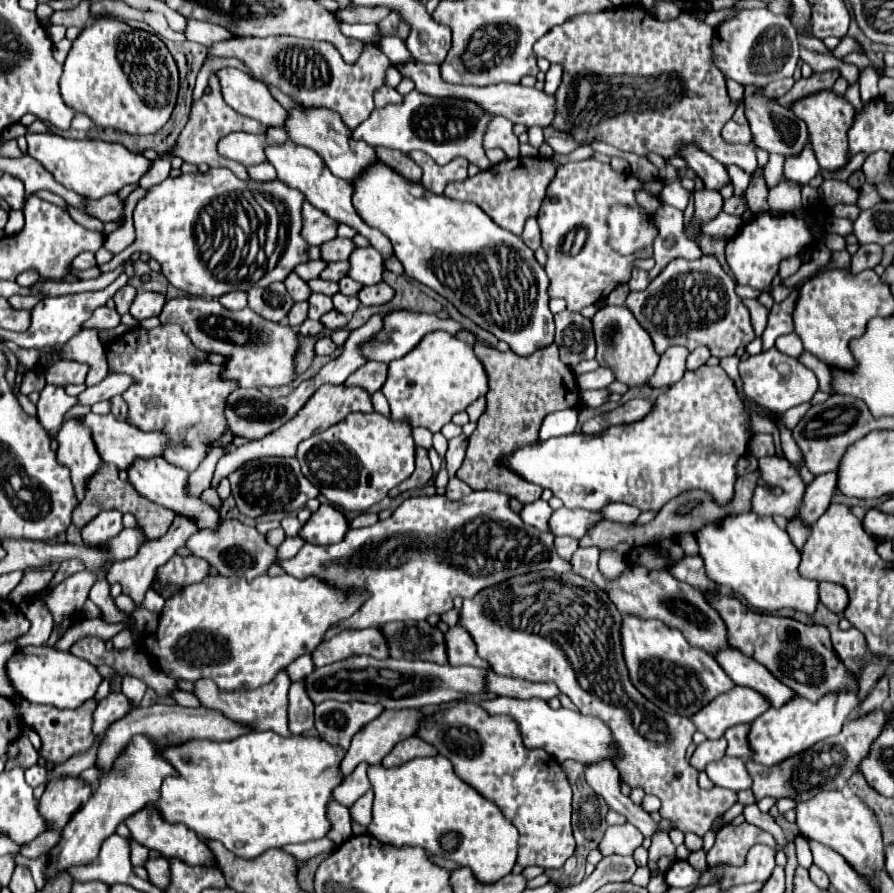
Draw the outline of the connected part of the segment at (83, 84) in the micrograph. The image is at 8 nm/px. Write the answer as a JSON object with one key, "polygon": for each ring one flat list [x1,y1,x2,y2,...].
{"polygon":[[97,17,73,41,73,47,63,65,63,77,59,81,61,97,71,109,89,115,95,121,95,125,103,129,113,127,117,131,133,133,133,135,157,133,169,121,179,91,177,65,175,65,175,73,171,73,167,61,173,61,173,57,157,35,141,29,133,29,131,25,113,17]]}

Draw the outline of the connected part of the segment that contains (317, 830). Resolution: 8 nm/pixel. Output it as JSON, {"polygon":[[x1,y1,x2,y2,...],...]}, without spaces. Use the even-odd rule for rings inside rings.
{"polygon":[[253,731,249,735,241,735,233,741,187,741,181,747,169,747,165,749,165,759,179,771,179,777,167,777,160,787,160,798,157,803,153,803,153,807,161,809,163,819,167,819,169,823,183,823,189,829,193,829,201,839,217,839,221,841,231,853,235,853,241,859,253,859,257,855,261,855,263,851,271,849,271,847,283,847,289,843,305,843,311,839,321,839,329,833,331,829,331,821,327,819,327,805,333,801,333,789,345,779,345,775,339,769,339,763,343,759,343,749,339,745,331,745,321,737,311,737,311,735,291,735,291,737,279,737,273,731],[183,757,189,757,191,763,183,763]]}

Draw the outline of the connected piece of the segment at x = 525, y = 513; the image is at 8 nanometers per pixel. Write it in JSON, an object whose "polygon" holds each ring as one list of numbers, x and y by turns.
{"polygon":[[539,499,539,501,535,501,535,503,525,505,525,507,521,509,519,517,521,517,527,525,533,525,533,527,537,527,537,529,541,529,541,531,549,531,549,517,551,517,551,513,553,513,553,509,549,507,549,503,543,501,543,499]]}

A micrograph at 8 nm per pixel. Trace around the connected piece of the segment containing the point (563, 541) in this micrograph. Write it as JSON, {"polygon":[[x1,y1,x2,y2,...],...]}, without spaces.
{"polygon":[[555,537,555,549,557,549,557,555,565,561,571,559,571,555,577,551,579,547,579,541,573,539,573,537]]}

